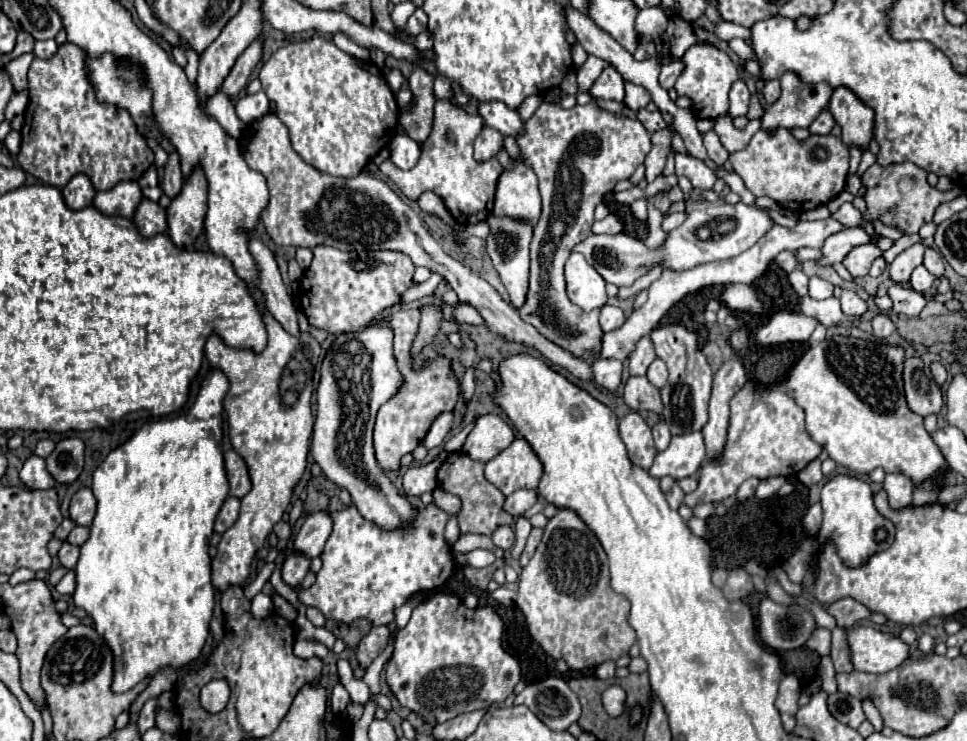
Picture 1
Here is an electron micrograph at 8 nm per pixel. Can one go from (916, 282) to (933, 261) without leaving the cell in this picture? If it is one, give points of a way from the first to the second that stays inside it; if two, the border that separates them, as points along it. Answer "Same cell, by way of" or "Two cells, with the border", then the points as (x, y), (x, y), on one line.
Two cells, with the border (923, 265), (926, 267), (926, 270), (928, 270), (928, 272), (932, 274), (932, 276), (935, 276), (935, 278)

